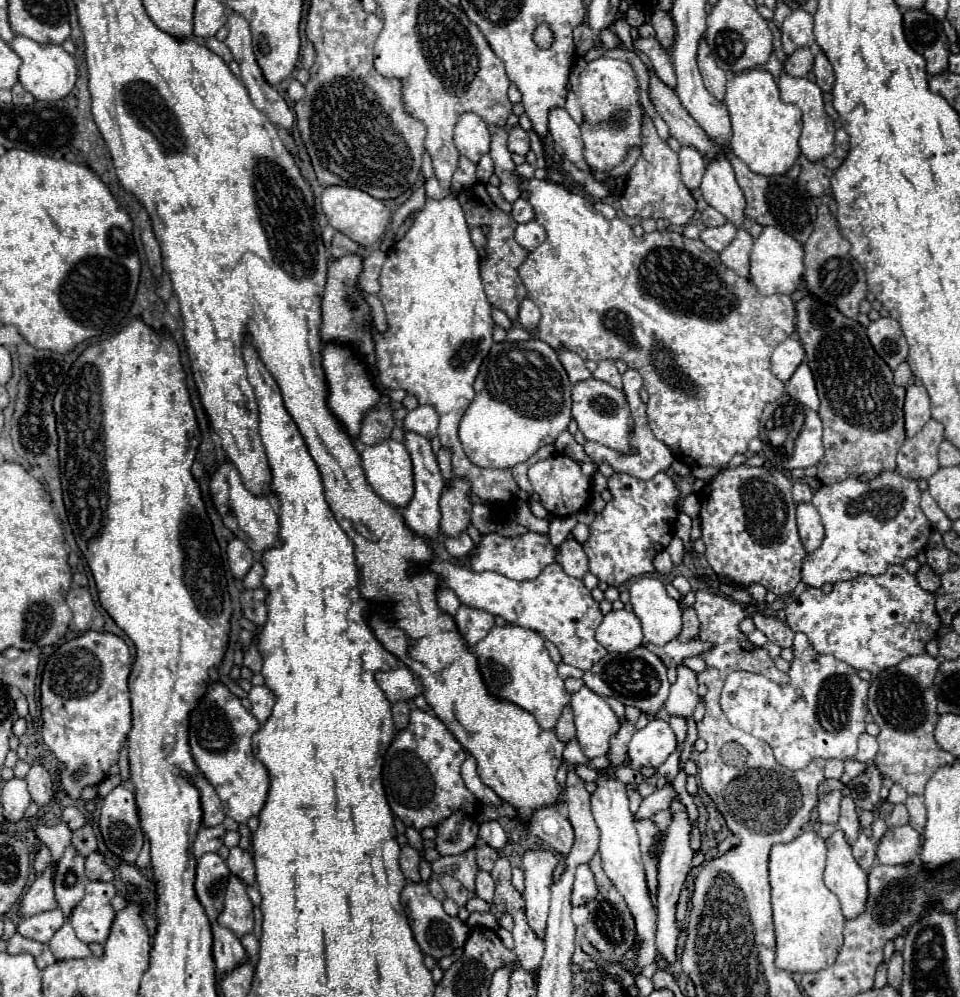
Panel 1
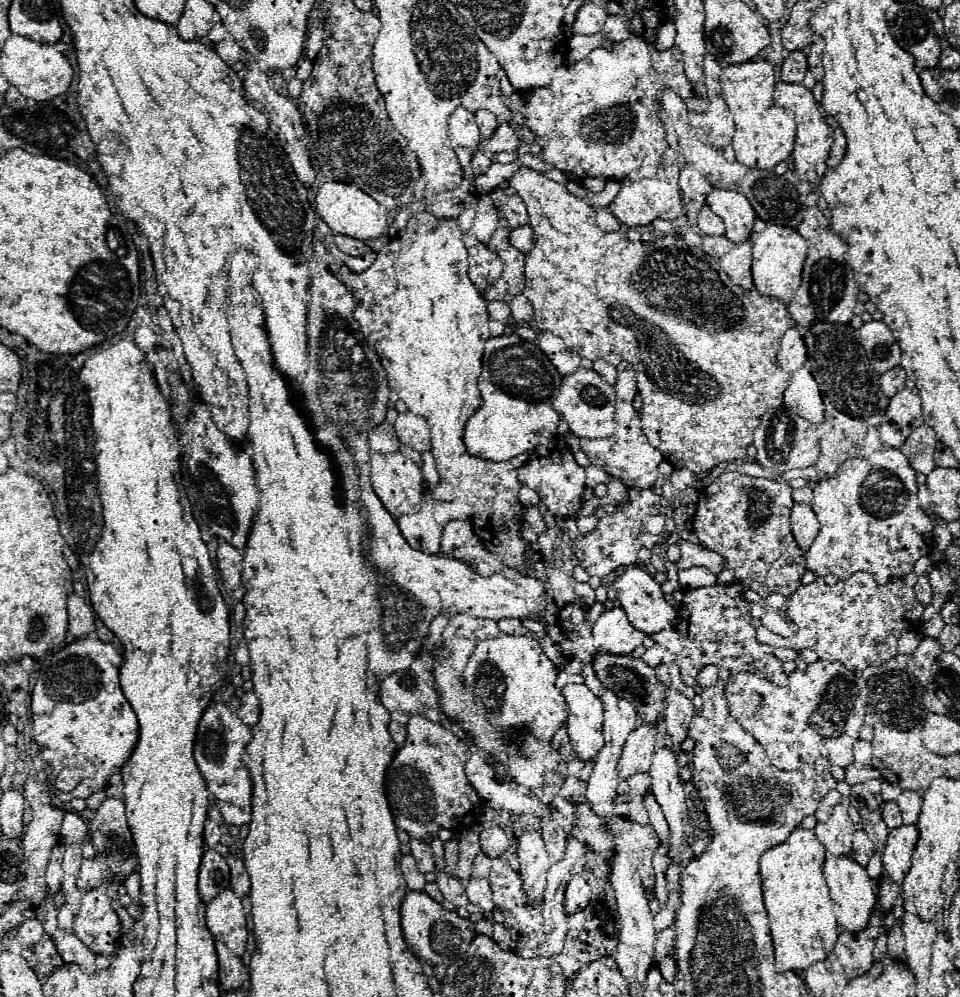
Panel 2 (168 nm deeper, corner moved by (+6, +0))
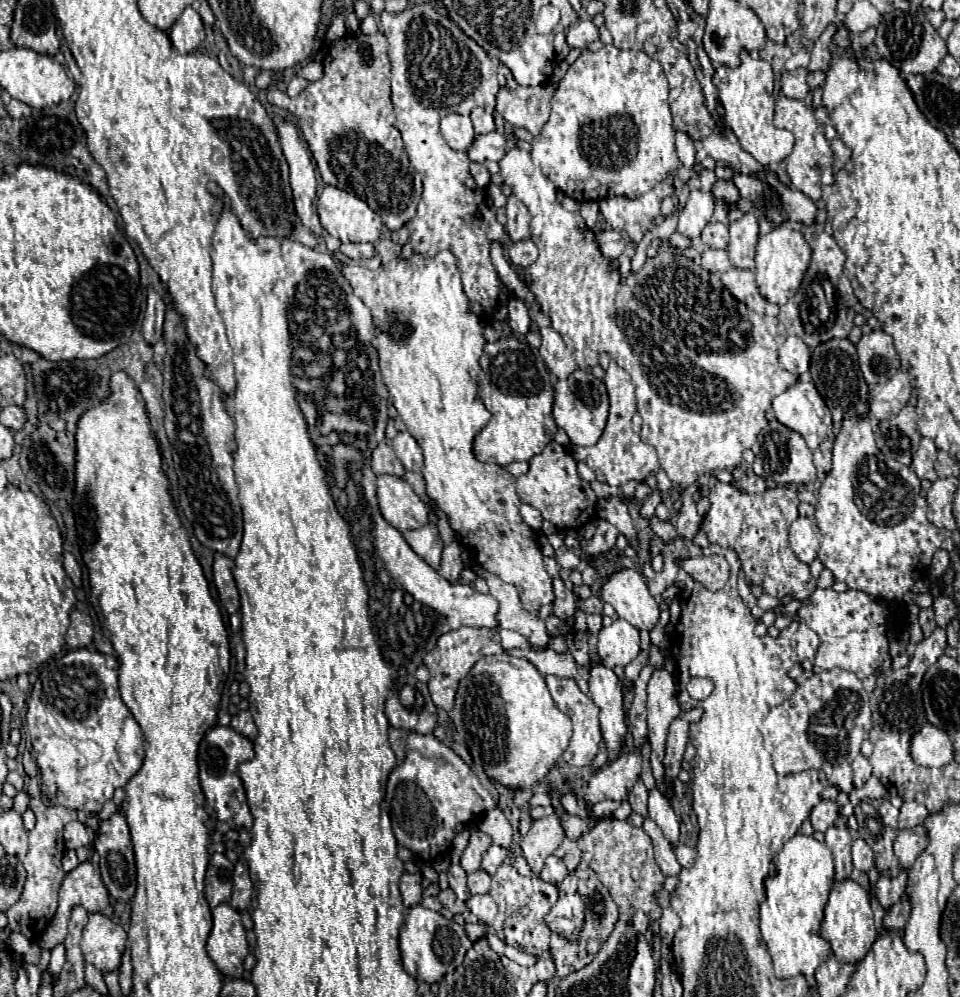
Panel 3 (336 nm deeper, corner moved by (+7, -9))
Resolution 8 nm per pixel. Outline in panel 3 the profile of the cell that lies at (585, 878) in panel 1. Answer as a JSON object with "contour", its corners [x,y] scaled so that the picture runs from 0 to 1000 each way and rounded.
{"contour":[[[604,896],[585,898],[569,918],[569,926],[575,936],[581,936],[590,944],[600,944],[608,930],[608,904]]]}

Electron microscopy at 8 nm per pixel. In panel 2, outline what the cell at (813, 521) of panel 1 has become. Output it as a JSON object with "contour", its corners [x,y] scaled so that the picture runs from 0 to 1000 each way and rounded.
{"contour":[[[826,506],[826,512],[824,512],[824,532],[826,532],[826,538],[828,538],[828,544],[834,552],[841,552],[851,536],[851,526],[849,526],[849,520],[843,512],[843,508],[836,508],[836,506]]]}

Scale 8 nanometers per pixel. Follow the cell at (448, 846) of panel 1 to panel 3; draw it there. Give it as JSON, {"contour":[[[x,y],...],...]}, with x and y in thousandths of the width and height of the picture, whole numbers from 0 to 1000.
{"contour":[[[471,860],[471,866],[469,866],[465,878],[467,878],[467,886],[469,886],[471,894],[477,898],[477,902],[485,904],[490,900],[490,896],[488,896],[488,890],[485,890],[485,874],[479,870],[477,860]]]}

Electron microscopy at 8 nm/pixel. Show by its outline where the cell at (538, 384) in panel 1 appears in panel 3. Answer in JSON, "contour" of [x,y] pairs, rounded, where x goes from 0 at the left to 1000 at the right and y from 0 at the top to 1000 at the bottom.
{"contour":[[[538,338],[506,344],[500,368],[498,390],[506,410],[513,414],[513,420],[494,442],[496,458],[504,464],[517,466],[550,462],[552,458],[560,456],[579,436],[579,424],[575,420],[577,390],[571,370],[560,364],[554,350],[548,344],[542,344]]]}

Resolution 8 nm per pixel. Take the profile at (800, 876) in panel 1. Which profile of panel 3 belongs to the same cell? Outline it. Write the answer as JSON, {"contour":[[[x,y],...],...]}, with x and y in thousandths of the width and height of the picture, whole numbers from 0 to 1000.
{"contour":[[[835,836],[817,846],[817,852],[806,862],[806,876],[798,882],[798,902],[792,908],[792,934],[810,982],[838,978],[846,984],[848,974],[865,960],[865,948],[852,938],[852,932],[867,886],[869,864],[858,846]]]}

